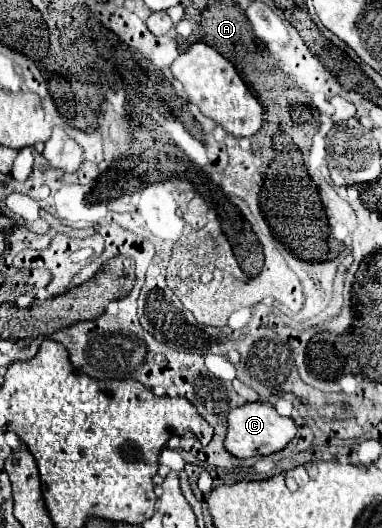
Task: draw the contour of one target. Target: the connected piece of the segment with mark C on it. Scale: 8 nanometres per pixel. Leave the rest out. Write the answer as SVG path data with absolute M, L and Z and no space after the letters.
M256 401L256 403L246 403L242 407L236 407L228 413L228 431L224 437L224 449L238 459L270 455L284 449L294 435L296 435L296 425L292 419L280 417L272 405Z

